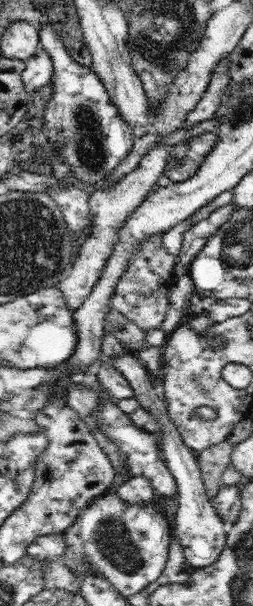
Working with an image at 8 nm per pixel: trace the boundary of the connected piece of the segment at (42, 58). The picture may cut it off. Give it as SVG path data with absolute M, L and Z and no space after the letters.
M41 42L37 44L35 53L25 62L26 66L21 77L27 93L35 93L43 87L49 88L54 72L53 62L45 48L42 47Z

